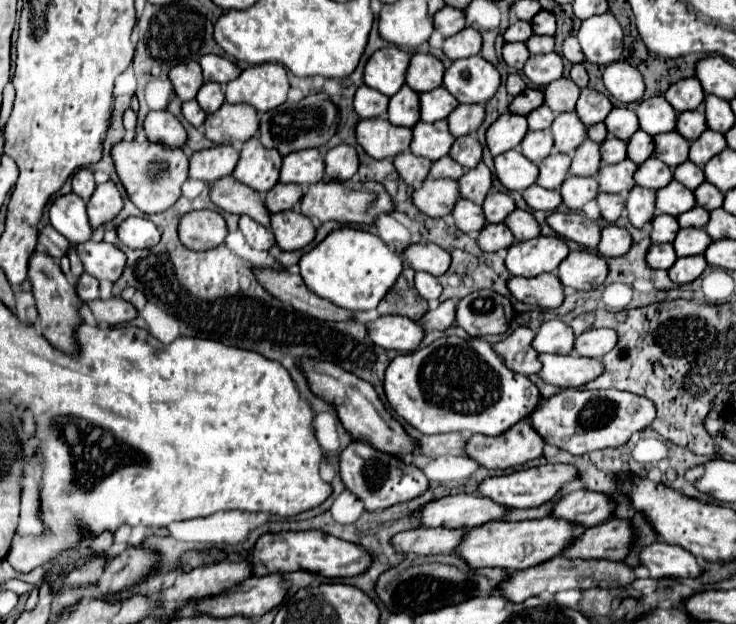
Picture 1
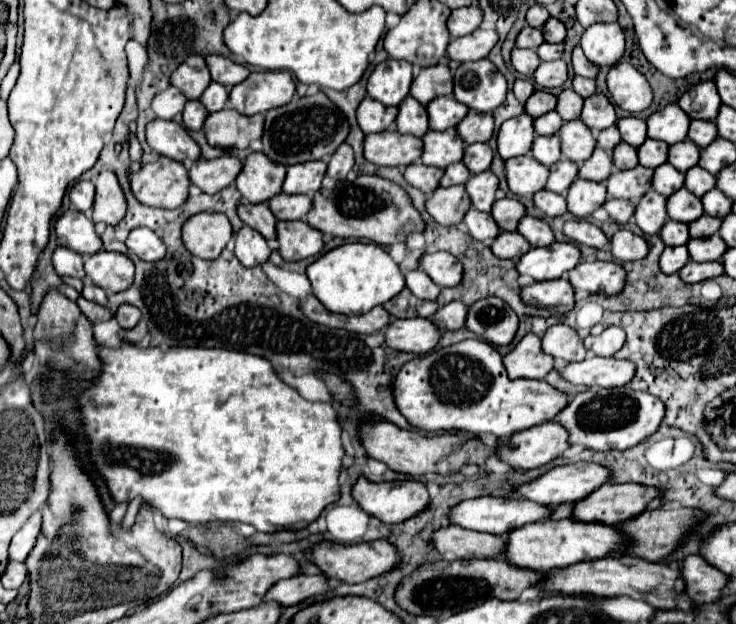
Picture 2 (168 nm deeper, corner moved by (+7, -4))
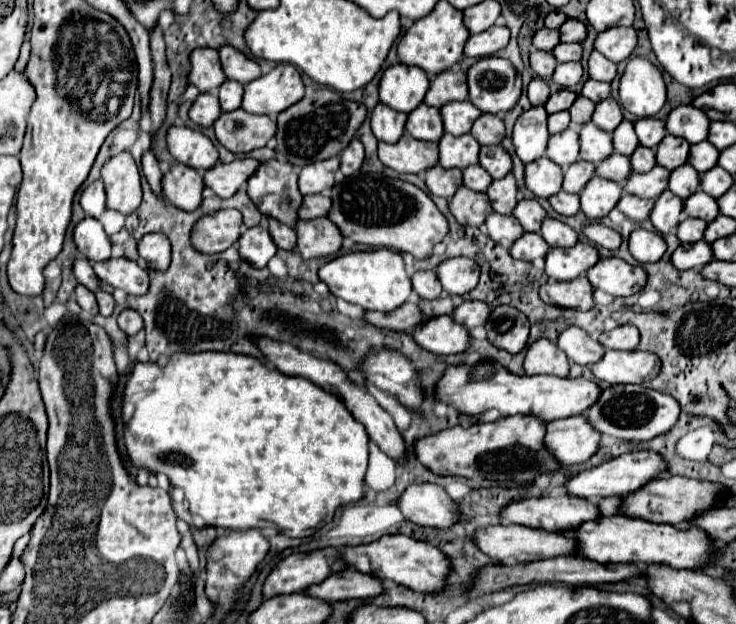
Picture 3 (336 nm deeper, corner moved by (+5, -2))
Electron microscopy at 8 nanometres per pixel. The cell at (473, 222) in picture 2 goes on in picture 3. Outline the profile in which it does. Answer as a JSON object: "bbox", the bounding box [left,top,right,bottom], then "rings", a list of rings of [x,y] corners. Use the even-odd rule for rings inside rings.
{"bbox":[485,213,525,249],"rings":[[[491,213],[485,221],[485,227],[489,231],[489,237],[495,239],[497,243],[503,243],[503,247],[507,249],[525,233],[525,229],[519,225],[519,221],[513,215]]]}

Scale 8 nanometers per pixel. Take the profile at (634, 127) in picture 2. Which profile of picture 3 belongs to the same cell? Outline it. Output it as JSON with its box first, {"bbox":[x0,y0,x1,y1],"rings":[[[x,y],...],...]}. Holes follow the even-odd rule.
{"bbox":[635,117,667,147],"rings":[[[651,117],[651,119],[639,119],[635,123],[635,133],[637,133],[641,145],[657,147],[663,141],[663,137],[667,135],[667,129],[665,129],[663,121]]]}

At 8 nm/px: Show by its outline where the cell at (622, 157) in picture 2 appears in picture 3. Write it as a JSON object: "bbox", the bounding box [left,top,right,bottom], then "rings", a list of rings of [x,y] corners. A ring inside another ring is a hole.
{"bbox":[631,145,657,173],"rings":[[[639,145],[635,149],[635,153],[631,155],[631,165],[633,165],[633,171],[647,173],[649,169],[653,169],[657,165],[657,161],[655,161],[655,149]]]}

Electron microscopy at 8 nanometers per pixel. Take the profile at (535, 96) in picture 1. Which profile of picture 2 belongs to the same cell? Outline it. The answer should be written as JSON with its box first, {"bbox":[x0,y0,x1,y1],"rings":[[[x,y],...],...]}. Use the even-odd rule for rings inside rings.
{"bbox":[523,89,555,119],"rings":[[[537,89],[537,91],[525,101],[523,107],[525,107],[525,113],[535,119],[535,117],[545,115],[545,113],[549,113],[549,111],[555,109],[555,95]]]}

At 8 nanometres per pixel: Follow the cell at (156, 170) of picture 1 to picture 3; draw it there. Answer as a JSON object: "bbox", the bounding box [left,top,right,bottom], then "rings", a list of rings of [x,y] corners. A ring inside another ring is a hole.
{"bbox":[163,163,203,211],"rings":[[[175,163],[171,171],[163,177],[165,199],[183,211],[193,211],[201,205],[203,189],[203,177],[193,167],[181,163]]]}

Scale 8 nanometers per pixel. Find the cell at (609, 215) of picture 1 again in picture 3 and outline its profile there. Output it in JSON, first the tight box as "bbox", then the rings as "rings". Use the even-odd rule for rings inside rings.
{"bbox":[617,195,655,221],"rings":[[[625,195],[617,203],[617,209],[623,211],[633,221],[647,221],[653,205],[655,205],[655,199],[639,199],[635,195]]]}

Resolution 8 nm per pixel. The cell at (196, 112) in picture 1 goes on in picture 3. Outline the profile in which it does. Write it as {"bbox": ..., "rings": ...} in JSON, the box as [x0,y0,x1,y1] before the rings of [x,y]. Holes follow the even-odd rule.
{"bbox":[189,93,221,127],"rings":[[[201,93],[193,107],[189,109],[189,117],[193,123],[201,125],[201,127],[213,127],[213,123],[217,121],[217,117],[221,115],[221,107],[219,107],[219,97],[213,93]]]}

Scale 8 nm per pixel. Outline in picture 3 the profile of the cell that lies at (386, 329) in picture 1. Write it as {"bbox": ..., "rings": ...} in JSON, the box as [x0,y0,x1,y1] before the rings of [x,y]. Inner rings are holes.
{"bbox":[413,315,471,355],"rings":[[[449,315],[425,319],[421,325],[415,327],[413,339],[427,351],[439,355],[453,355],[465,353],[471,345],[469,331],[455,323]]]}

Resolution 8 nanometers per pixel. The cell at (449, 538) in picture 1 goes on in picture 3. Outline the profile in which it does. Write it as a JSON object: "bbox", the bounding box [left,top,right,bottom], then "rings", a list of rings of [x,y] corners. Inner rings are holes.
{"bbox":[475,523,575,565],"rings":[[[505,523],[505,525],[497,525],[497,527],[493,525],[491,529],[483,529],[483,533],[475,533],[475,543],[489,557],[499,559],[501,563],[513,563],[513,565],[527,565],[531,561],[541,561],[541,559],[575,553],[575,539],[571,539],[563,533],[531,529],[531,527],[523,527],[517,523]]]}

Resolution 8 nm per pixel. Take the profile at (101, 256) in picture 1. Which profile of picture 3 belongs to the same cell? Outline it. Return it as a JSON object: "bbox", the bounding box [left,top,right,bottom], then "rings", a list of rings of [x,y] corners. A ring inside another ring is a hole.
{"bbox":[93,257,149,295],"rings":[[[125,257],[109,259],[93,263],[93,269],[101,281],[123,289],[129,295],[145,295],[149,291],[149,275],[137,261]]]}

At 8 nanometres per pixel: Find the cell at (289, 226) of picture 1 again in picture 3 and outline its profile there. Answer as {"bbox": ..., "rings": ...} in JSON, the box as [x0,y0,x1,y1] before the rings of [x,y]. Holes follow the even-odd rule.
{"bbox":[297,217,343,259],"rings":[[[319,217],[315,221],[299,221],[297,231],[297,253],[303,259],[329,257],[341,249],[343,235],[339,227],[329,217]]]}

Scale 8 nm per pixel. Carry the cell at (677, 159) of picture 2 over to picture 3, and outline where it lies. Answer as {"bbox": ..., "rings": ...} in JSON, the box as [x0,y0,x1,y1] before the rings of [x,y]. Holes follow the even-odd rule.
{"bbox":[689,141,719,173],"rings":[[[701,141],[699,145],[691,145],[689,153],[689,165],[693,165],[699,173],[707,173],[717,165],[719,159],[719,149],[715,149],[709,141]]]}

